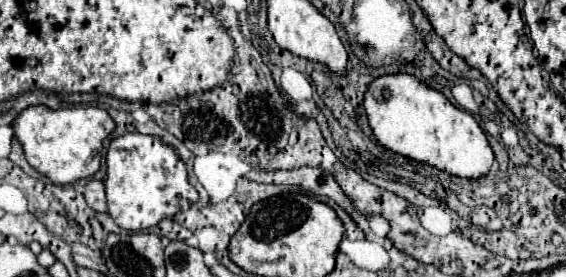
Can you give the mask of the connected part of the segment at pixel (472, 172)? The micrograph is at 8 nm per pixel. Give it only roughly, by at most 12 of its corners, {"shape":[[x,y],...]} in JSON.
{"shape":[[412,74],[372,80],[378,142],[462,178],[494,164],[472,114]]}

